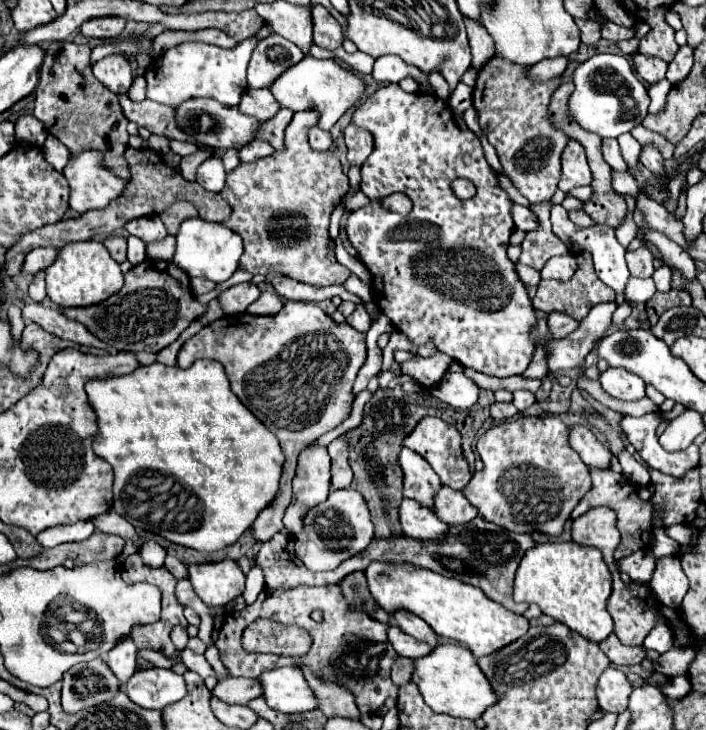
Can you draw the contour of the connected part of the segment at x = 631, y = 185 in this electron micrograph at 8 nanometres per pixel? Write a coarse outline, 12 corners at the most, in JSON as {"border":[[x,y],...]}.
{"border":[[629,173],[613,175],[613,187],[619,195],[637,197],[641,187]]}

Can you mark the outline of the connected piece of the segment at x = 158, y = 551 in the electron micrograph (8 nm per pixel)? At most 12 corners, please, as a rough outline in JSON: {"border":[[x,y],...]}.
{"border":[[155,540],[138,554],[153,568],[164,565],[166,551]]}

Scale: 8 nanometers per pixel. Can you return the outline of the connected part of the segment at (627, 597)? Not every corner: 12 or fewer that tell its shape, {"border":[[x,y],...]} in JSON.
{"border":[[613,563],[607,611],[625,645],[641,645],[659,607],[647,585],[625,587]]}

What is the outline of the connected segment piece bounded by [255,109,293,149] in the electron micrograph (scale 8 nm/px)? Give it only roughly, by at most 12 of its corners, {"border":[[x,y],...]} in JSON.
{"border":[[281,109],[275,117],[263,121],[255,139],[269,141],[281,149],[283,131],[293,111]]}

